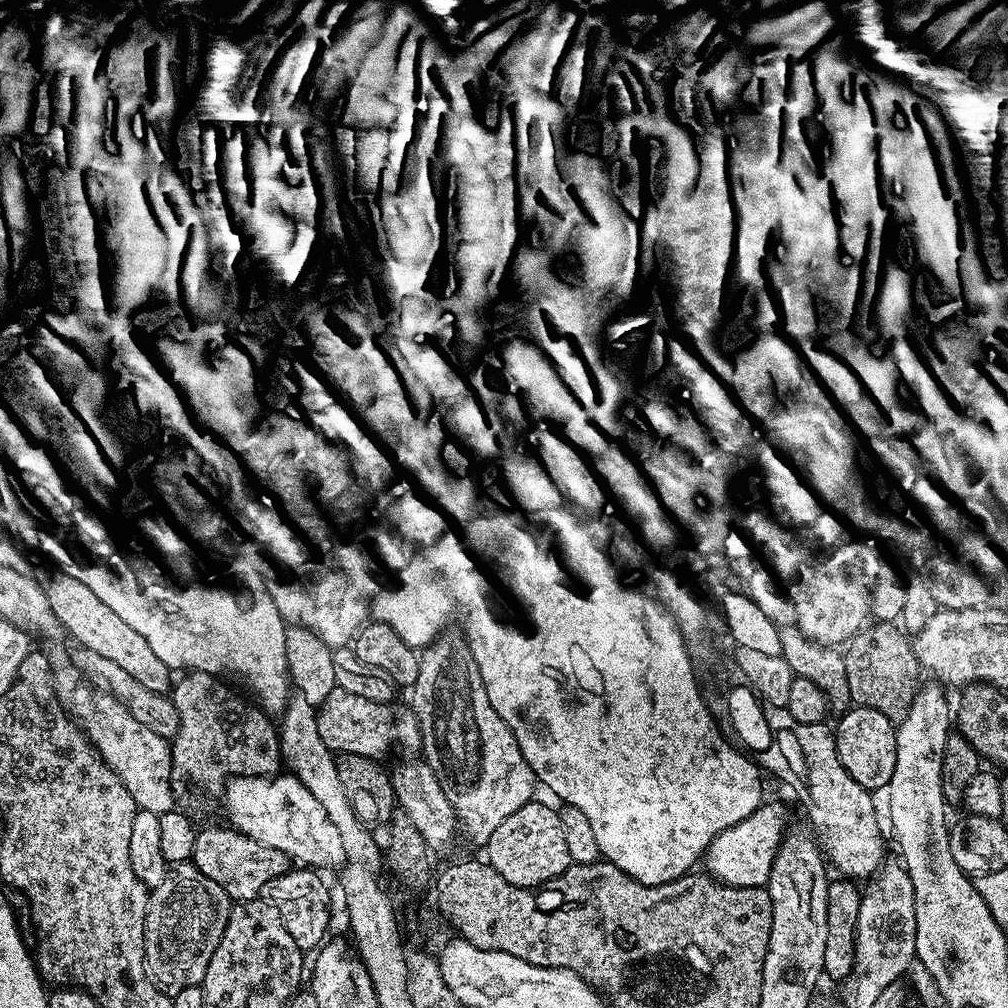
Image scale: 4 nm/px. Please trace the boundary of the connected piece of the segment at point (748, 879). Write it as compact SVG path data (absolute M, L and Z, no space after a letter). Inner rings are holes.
M769 802L761 803L747 816L742 818L730 830L722 830L718 838L708 848L702 857L707 875L722 884L729 884L735 888L762 888L770 878L770 866L780 849L780 838L785 831L786 823L780 817L780 812Z

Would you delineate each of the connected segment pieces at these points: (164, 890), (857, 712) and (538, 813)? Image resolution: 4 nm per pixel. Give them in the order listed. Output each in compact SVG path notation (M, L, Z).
M191 861L171 865L162 883L149 893L147 918L144 920L144 966L145 972L157 987L163 988L169 995L192 985L201 985L206 969L217 950L222 934L229 924L233 901L218 882L202 874Z
M852 706L836 722L834 731L838 758L841 759L846 773L861 787L869 790L887 789L890 774L894 774L897 725L878 710L859 706Z
M533 802L514 810L494 834L490 834L486 845L487 863L494 871L502 874L506 882L519 888L535 890L550 883L555 876L560 876L572 863L570 850L566 850L566 838L562 835L560 813L548 804Z

